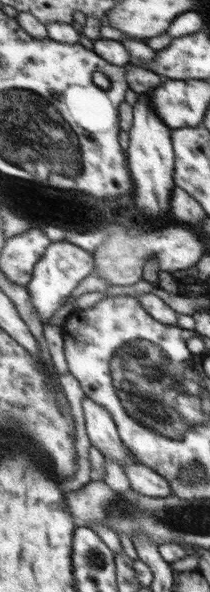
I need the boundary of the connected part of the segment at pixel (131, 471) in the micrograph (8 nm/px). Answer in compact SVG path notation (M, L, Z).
M141 462L123 464L123 468L133 490L150 497L168 497L172 494L165 478Z

